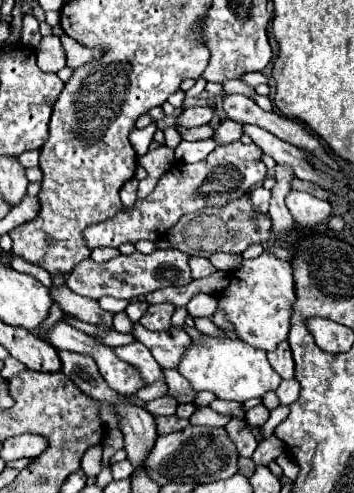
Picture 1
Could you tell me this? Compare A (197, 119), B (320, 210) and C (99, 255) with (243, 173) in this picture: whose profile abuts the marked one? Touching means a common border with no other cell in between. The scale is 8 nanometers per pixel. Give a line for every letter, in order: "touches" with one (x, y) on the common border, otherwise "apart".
A: apart
B: apart
C: touches (105, 246)

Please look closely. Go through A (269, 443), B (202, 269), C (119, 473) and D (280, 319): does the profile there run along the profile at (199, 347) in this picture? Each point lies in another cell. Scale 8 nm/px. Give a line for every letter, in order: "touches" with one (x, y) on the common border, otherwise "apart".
A: apart
B: apart
C: apart
D: touches (251, 345)

